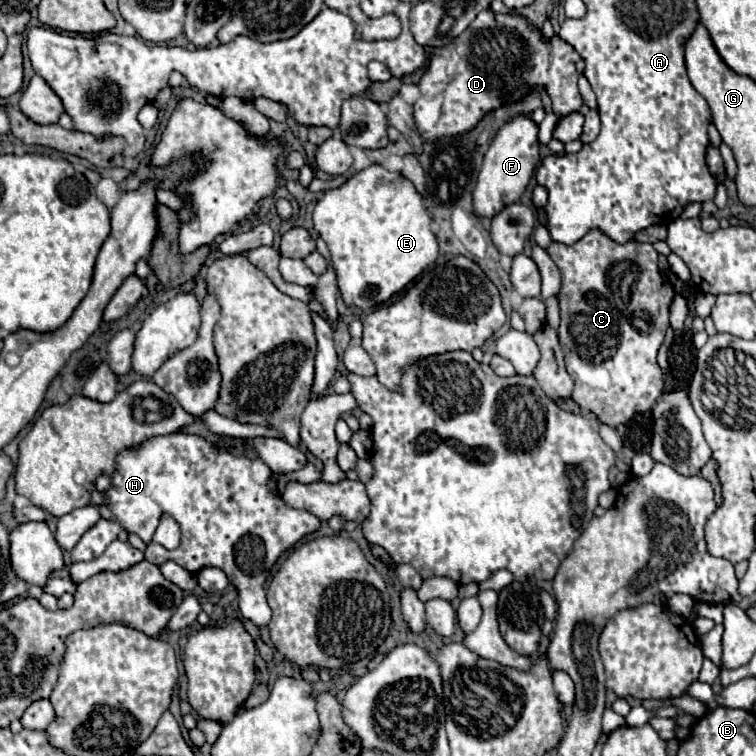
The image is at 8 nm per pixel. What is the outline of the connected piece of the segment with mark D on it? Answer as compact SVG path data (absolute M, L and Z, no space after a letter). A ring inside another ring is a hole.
M490 8L482 10L474 18L474 22L460 36L456 36L456 40L452 40L448 46L432 48L430 62L424 68L424 74L418 82L420 98L414 102L416 128L426 142L438 142L438 138L466 134L472 128L476 128L476 124L484 118L484 114L500 106L520 102L534 88L542 88L548 92L552 100L552 110L558 118L572 114L582 106L582 96L576 86L578 60L580 60L578 52L568 42L564 42L560 36L546 40L546 36L526 16L500 14L492 12Z

